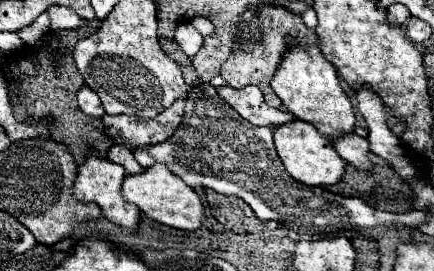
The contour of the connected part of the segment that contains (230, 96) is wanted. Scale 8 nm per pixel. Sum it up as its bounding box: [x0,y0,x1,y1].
[218,86,294,126]

